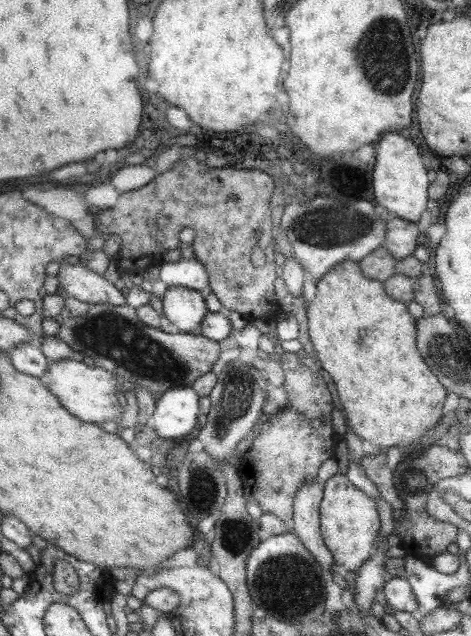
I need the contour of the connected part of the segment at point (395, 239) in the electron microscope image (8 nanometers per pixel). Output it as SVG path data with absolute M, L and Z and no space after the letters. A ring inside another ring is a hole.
M398 217L388 219L388 229L386 229L386 239L384 248L397 260L406 258L414 254L417 245L423 238L418 232L418 222L408 222Z

